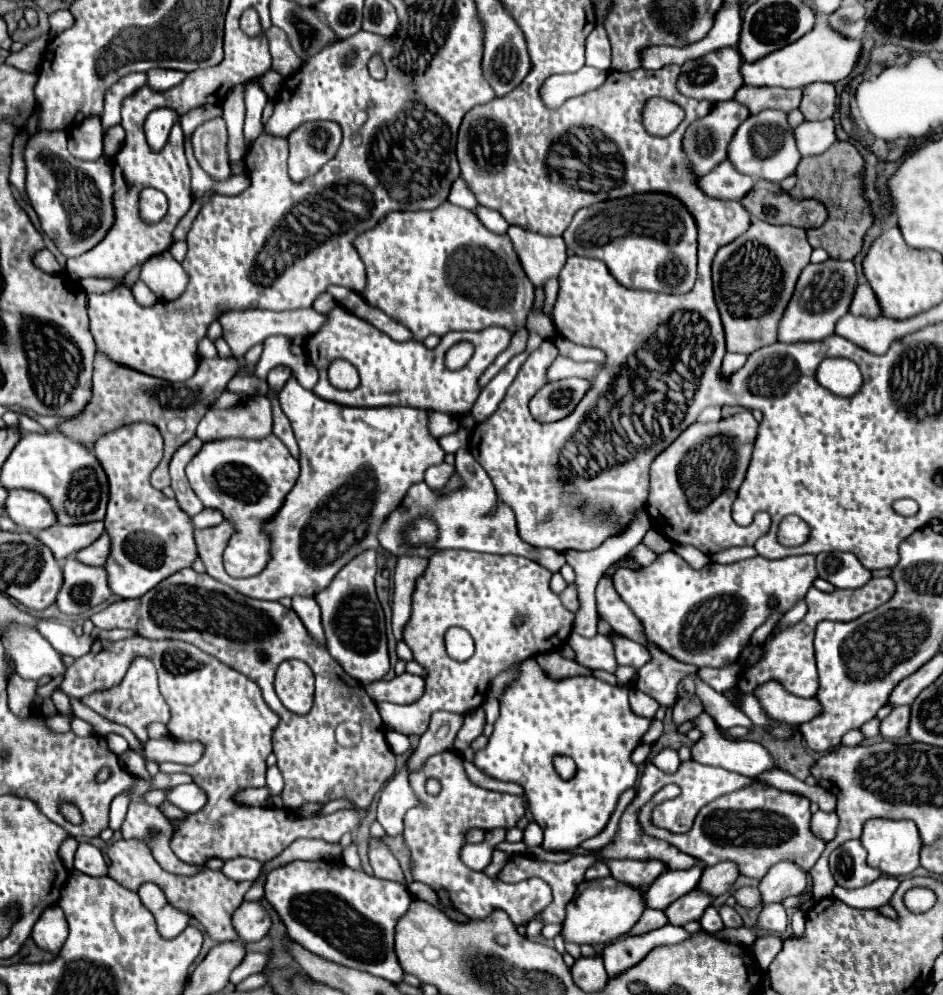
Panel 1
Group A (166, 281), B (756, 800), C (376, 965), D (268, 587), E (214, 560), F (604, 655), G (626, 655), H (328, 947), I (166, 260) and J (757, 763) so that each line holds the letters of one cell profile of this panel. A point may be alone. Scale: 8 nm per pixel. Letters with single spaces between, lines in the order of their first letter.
A I
B
C H
D E
F
G
J

